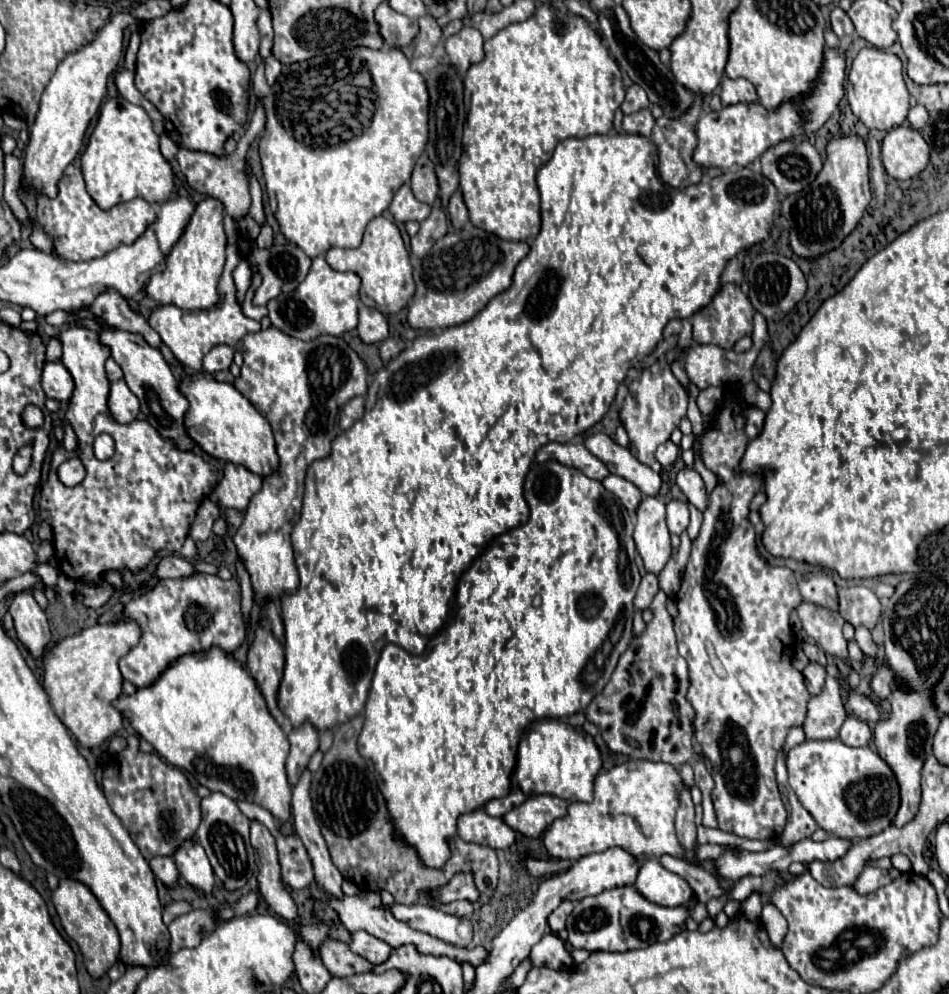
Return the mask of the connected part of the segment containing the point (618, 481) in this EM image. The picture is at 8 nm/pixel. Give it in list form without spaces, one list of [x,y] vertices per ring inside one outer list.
[[[611,474],[611,476],[607,476],[607,478],[603,480],[603,484],[605,484],[605,488],[607,488],[609,492],[613,492],[613,494],[623,502],[623,506],[625,506],[631,514],[637,512],[643,496],[641,496],[641,492],[639,492],[631,482],[623,480],[621,476]]]

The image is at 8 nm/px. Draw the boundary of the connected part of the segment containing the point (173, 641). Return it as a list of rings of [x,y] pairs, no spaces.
[[[195,574],[183,580],[161,580],[149,594],[141,596],[139,600],[133,600],[125,606],[125,618],[139,622],[143,628],[143,636],[139,644],[119,662],[121,674],[125,680],[135,684],[137,688],[151,686],[163,672],[173,664],[179,656],[193,654],[193,652],[207,652],[209,648],[217,646],[223,652],[235,652],[241,642],[245,640],[245,626],[243,626],[243,616],[241,616],[241,594],[239,594],[239,582],[235,578],[231,580],[221,580],[219,576],[209,576],[209,574]]]

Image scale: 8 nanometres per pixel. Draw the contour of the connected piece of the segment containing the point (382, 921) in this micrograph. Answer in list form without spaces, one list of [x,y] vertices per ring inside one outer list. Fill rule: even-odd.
[[[365,892],[365,894],[357,894],[357,896],[343,896],[343,898],[327,896],[327,904],[329,904],[329,908],[333,908],[333,910],[337,912],[339,920],[343,922],[343,926],[345,926],[349,932],[365,930],[367,934],[371,934],[371,936],[387,942],[387,944],[393,946],[393,948],[399,948],[399,946],[403,946],[403,944],[413,944],[413,946],[417,948],[417,952],[421,952],[421,954],[449,956],[449,958],[453,958],[453,960],[457,960],[459,964],[469,962],[469,964],[473,964],[473,966],[483,964],[483,962],[487,960],[487,956],[489,956],[489,950],[483,948],[483,946],[475,946],[475,948],[471,948],[471,950],[469,950],[469,948],[457,948],[457,946],[453,946],[453,944],[447,944],[447,942],[435,938],[435,936],[429,936],[429,934],[425,934],[425,932],[417,932],[417,930],[409,928],[405,922],[395,920],[393,914],[391,914],[387,908],[383,908],[381,898],[377,896],[377,892]]]

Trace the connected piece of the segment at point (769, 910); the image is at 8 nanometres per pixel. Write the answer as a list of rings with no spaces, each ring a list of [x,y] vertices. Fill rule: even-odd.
[[[765,904],[763,906],[763,916],[761,916],[761,924],[763,928],[769,932],[769,940],[773,944],[773,948],[781,948],[781,942],[787,934],[787,920],[783,918],[783,914],[773,906],[773,904]]]

